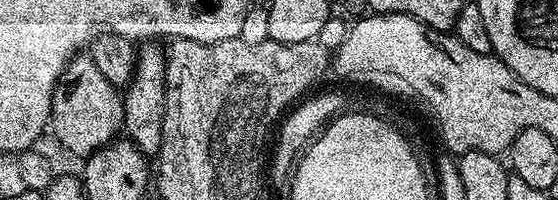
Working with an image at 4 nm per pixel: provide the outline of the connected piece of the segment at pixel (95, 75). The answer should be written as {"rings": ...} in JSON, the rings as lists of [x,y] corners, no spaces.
{"rings":[[[80,55],[67,64],[51,97],[50,132],[76,158],[83,159],[110,145],[123,127],[123,98],[120,90],[98,71],[90,55]]]}

